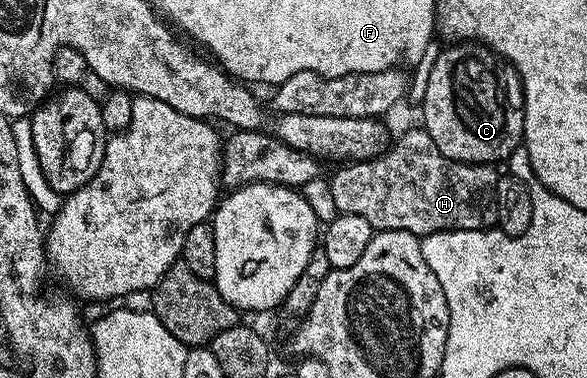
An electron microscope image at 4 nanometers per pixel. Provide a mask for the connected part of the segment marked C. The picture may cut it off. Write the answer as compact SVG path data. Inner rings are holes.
M453 43L440 54L439 52L433 58L433 66L431 67L431 75L427 75L427 91L425 97L420 103L419 112L425 116L423 127L431 135L431 139L435 143L435 147L439 147L439 151L443 151L443 155L447 155L456 161L468 161L470 165L493 165L501 161L508 162L509 157L519 148L525 136L525 92L521 89L521 78L517 75L517 70L498 57L492 49L480 43Z

